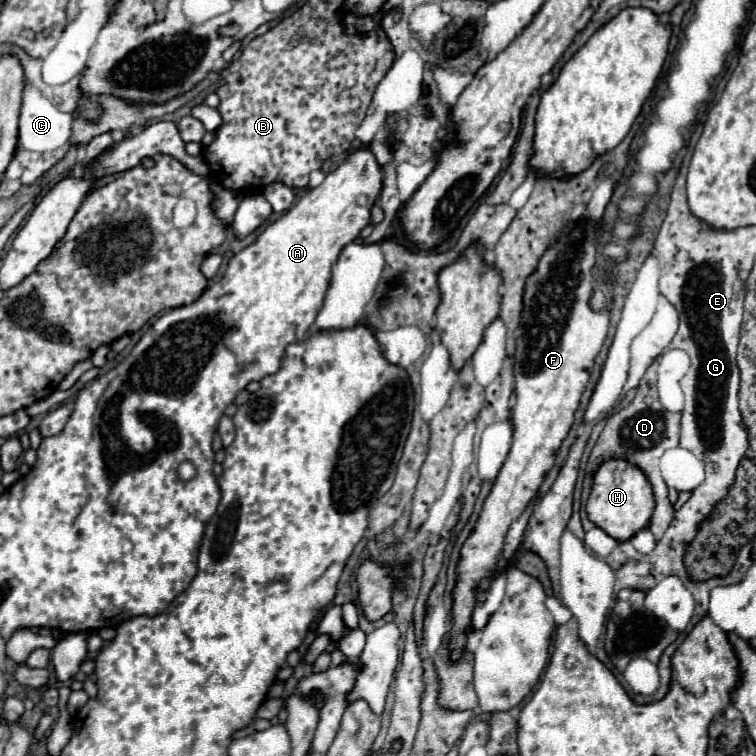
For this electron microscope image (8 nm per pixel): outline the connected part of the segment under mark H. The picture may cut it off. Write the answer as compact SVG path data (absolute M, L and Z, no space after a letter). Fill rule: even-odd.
M610 458L602 462L602 466L594 472L592 492L586 504L588 518L600 526L606 534L616 538L618 542L630 540L640 528L644 528L654 512L654 494L648 478L640 468L622 458Z

